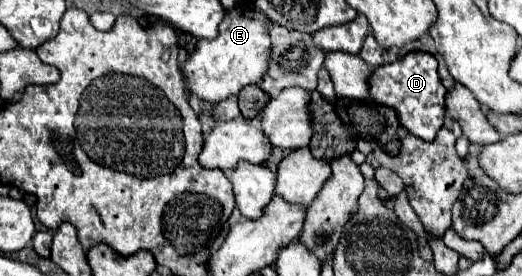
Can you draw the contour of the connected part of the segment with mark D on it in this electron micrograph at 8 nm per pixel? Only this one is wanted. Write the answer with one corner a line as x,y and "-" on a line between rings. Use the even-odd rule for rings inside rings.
409,52
397,62
387,66
377,66
369,78
369,94
375,102
393,108
399,122
413,136
431,142
437,130
443,126
445,118
445,86
437,74
437,60
427,52

